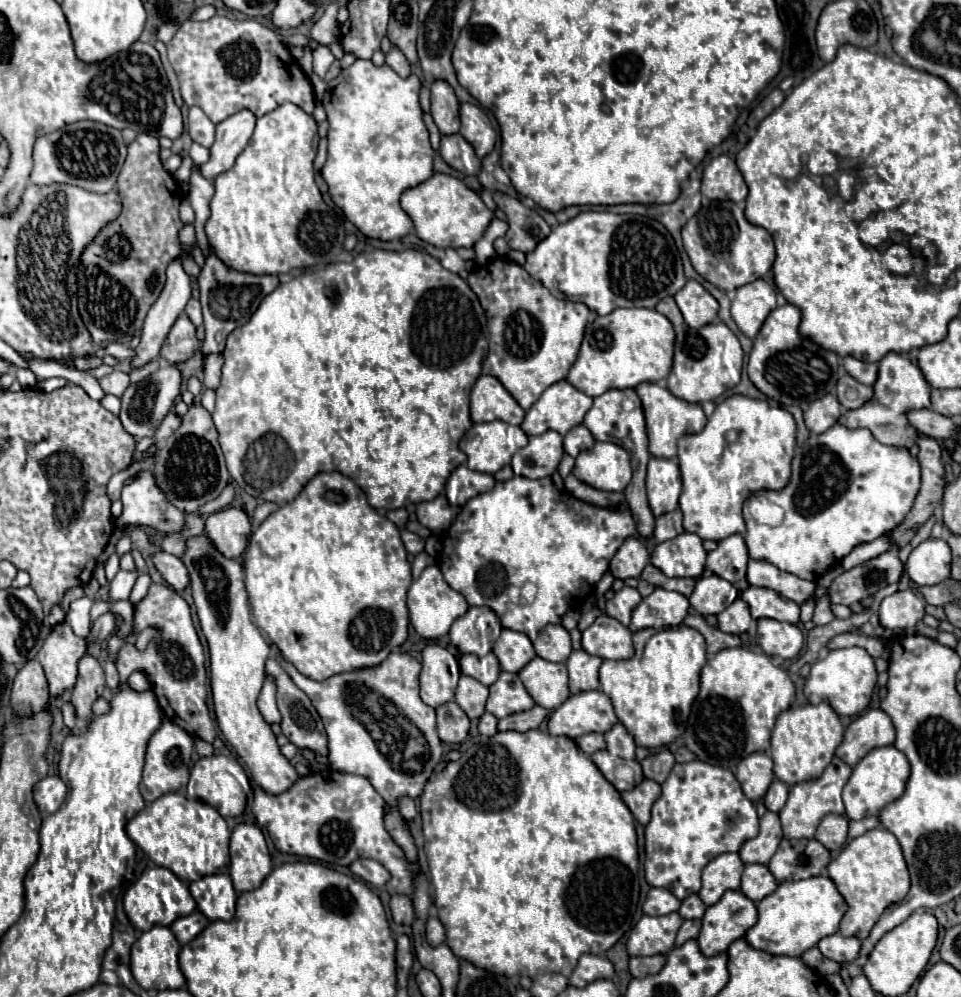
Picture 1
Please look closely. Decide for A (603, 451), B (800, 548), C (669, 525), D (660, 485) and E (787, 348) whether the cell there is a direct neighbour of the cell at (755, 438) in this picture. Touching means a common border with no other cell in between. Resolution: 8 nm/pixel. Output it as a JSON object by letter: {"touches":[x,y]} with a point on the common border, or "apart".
{"A":"apart","B":{"touches":[789,478]},"C":{"touches":[682,518]},"D":{"touches":[682,481]},"E":{"touches":[782,406]}}

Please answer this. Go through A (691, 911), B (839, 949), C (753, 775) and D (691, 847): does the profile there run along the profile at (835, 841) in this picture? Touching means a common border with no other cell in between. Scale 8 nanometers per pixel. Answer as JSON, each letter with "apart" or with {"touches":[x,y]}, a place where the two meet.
{"A":"apart","B":"apart","C":"apart","D":"apart"}

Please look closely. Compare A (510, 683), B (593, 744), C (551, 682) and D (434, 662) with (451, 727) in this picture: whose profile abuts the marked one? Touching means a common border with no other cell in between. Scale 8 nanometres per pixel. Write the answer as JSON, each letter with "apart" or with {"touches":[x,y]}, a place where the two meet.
{"A":"apart","B":"apart","C":"apart","D":{"touches":[444,703]}}

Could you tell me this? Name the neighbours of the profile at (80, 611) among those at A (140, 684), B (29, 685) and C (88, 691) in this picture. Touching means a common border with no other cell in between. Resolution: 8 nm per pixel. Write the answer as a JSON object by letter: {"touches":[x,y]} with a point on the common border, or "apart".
{"A":"apart","B":"apart","C":"apart"}

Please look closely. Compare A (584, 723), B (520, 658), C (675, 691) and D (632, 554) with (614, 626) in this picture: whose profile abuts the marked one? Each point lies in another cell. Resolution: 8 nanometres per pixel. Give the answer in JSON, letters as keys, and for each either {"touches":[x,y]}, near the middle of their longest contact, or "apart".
{"A":"apart","B":"apart","C":{"touches":[625,658]},"D":"apart"}

